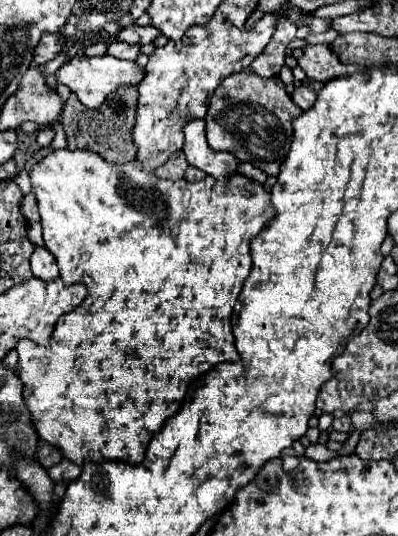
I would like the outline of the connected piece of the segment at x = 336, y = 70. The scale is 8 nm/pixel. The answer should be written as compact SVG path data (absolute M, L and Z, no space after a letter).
M327 44L305 46L303 56L297 62L311 80L317 80L317 82L323 82L323 84L333 80L333 78L345 76L345 74L363 72L363 68L359 68L359 66L341 64L339 56L335 56L335 52Z

